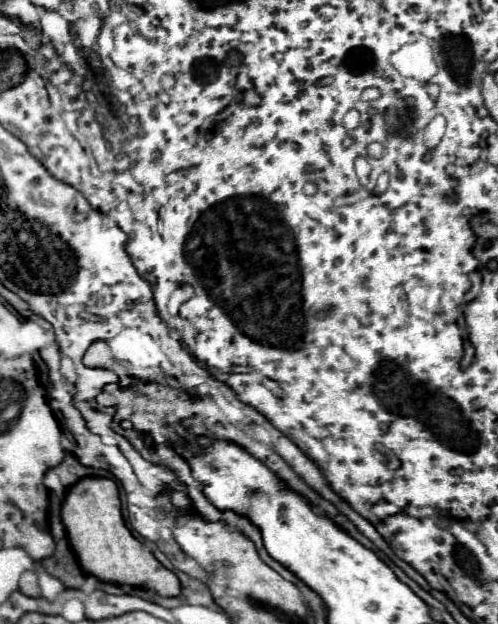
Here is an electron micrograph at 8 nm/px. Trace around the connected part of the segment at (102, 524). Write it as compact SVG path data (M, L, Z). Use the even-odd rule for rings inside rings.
M86 476L68 488L62 504L62 522L66 526L70 544L78 556L82 570L94 574L104 582L142 586L160 596L178 596L178 576L164 568L154 558L154 554L132 536L132 532L124 524L120 508L122 506L118 498L118 486L114 480Z

